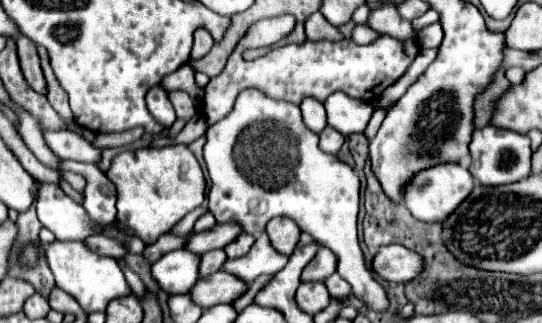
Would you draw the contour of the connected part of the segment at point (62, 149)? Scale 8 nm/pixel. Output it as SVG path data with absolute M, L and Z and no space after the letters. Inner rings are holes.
M43 130L43 138L51 152L63 160L99 164L101 150L69 130Z

